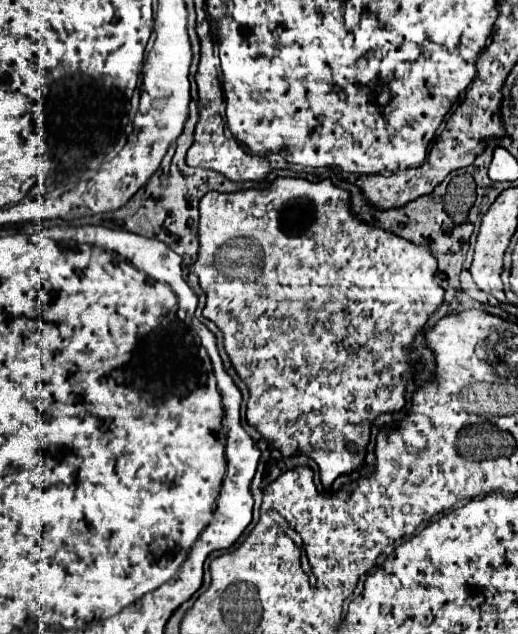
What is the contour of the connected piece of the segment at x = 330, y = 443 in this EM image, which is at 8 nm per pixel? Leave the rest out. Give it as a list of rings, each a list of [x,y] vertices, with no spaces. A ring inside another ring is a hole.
[[[279,177],[273,181],[269,189],[263,191],[247,189],[233,195],[211,191],[201,199],[199,213],[201,213],[201,223],[199,223],[201,251],[195,263],[195,273],[199,275],[201,289],[207,293],[207,305],[203,309],[203,317],[213,321],[225,333],[225,351],[237,375],[249,387],[251,397],[247,401],[247,421],[285,457],[295,453],[309,455],[319,465],[323,487],[329,487],[339,475],[349,473],[363,465],[373,419],[385,411],[389,413],[401,411],[405,405],[405,385],[413,373],[413,367],[407,361],[409,347],[415,335],[427,323],[427,319],[443,303],[443,291],[435,281],[437,261],[433,259],[433,255],[429,255],[427,247],[415,247],[413,243],[393,233],[357,221],[357,217],[349,209],[349,193],[335,187],[329,179],[321,183],[309,183],[305,179]]]

